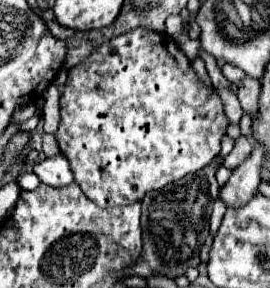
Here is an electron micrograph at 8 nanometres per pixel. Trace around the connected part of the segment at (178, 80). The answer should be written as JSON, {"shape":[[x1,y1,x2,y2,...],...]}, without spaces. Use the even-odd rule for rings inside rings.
{"shape":[[138,27,134,31,128,31,126,35,118,35,112,41,102,43,98,49,94,49,78,67,68,71,68,81,66,87,62,91,60,97,60,125,58,131,54,133,60,153,68,159,70,163,70,171,74,171,74,181,82,187,84,195,94,201,98,207,102,209,110,209,110,207,122,207,122,205,130,205,136,201,142,201,142,197,150,191,158,191,164,185,170,185,194,171,200,171,202,167,210,165,210,161,218,155,220,151,220,141,226,135,226,127,230,125,226,113,224,113,224,105,218,97,218,93,212,87,206,87,194,73,190,59,180,51,178,43,164,33,158,31,146,31,144,27]]}

